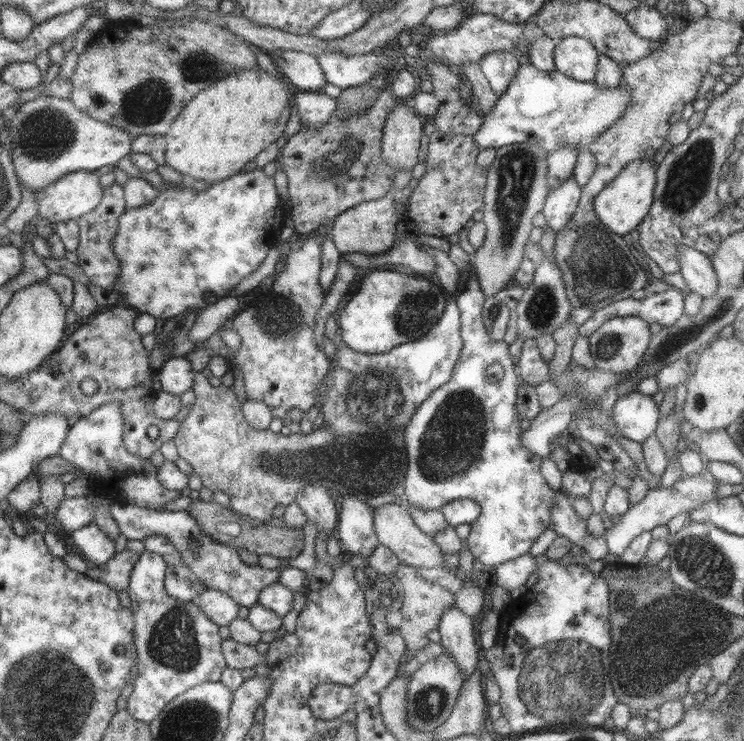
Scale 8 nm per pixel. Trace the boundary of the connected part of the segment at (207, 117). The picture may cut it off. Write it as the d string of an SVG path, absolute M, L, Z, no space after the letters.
M258 66L253 69L240 69L237 73L231 73L207 85L187 101L171 122L169 130L163 135L165 165L171 166L177 173L191 180L204 180L210 185L241 172L247 162L255 160L258 152L284 134L285 124L291 114L289 105L291 87L293 86L283 78L275 79L273 75L264 72Z

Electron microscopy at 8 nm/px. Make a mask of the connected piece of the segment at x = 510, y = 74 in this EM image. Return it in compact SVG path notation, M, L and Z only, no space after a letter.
M497 50L483 54L478 65L491 90L498 95L507 90L507 84L511 82L519 68L519 62L513 52Z

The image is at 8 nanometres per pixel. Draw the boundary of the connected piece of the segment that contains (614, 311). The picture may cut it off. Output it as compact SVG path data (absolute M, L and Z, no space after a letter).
M670 287L671 290L654 295L649 294L641 300L633 300L631 297L623 298L595 311L576 328L577 336L588 337L605 321L615 317L635 316L647 321L648 324L657 322L662 327L671 325L684 313L684 299L680 290Z

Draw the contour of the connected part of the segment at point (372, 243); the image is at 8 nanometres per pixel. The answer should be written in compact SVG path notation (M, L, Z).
M391 186L385 196L377 198L377 200L359 202L335 216L332 226L329 228L329 235L335 249L340 254L357 252L380 256L394 247L397 242L395 226L399 219L394 211L394 200L397 195L398 193Z

